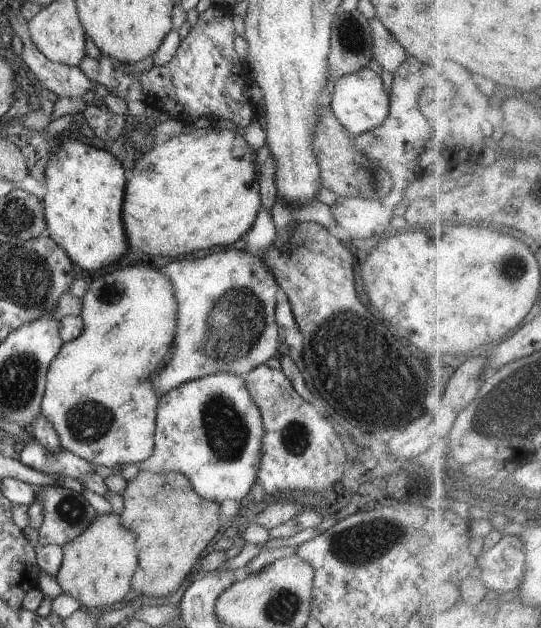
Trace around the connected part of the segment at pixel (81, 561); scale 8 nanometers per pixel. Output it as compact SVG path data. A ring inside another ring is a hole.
M115 512L97 514L94 522L64 546L63 559L56 577L62 591L80 599L83 607L101 610L125 599L131 591L132 575L138 564L136 535L125 527Z

